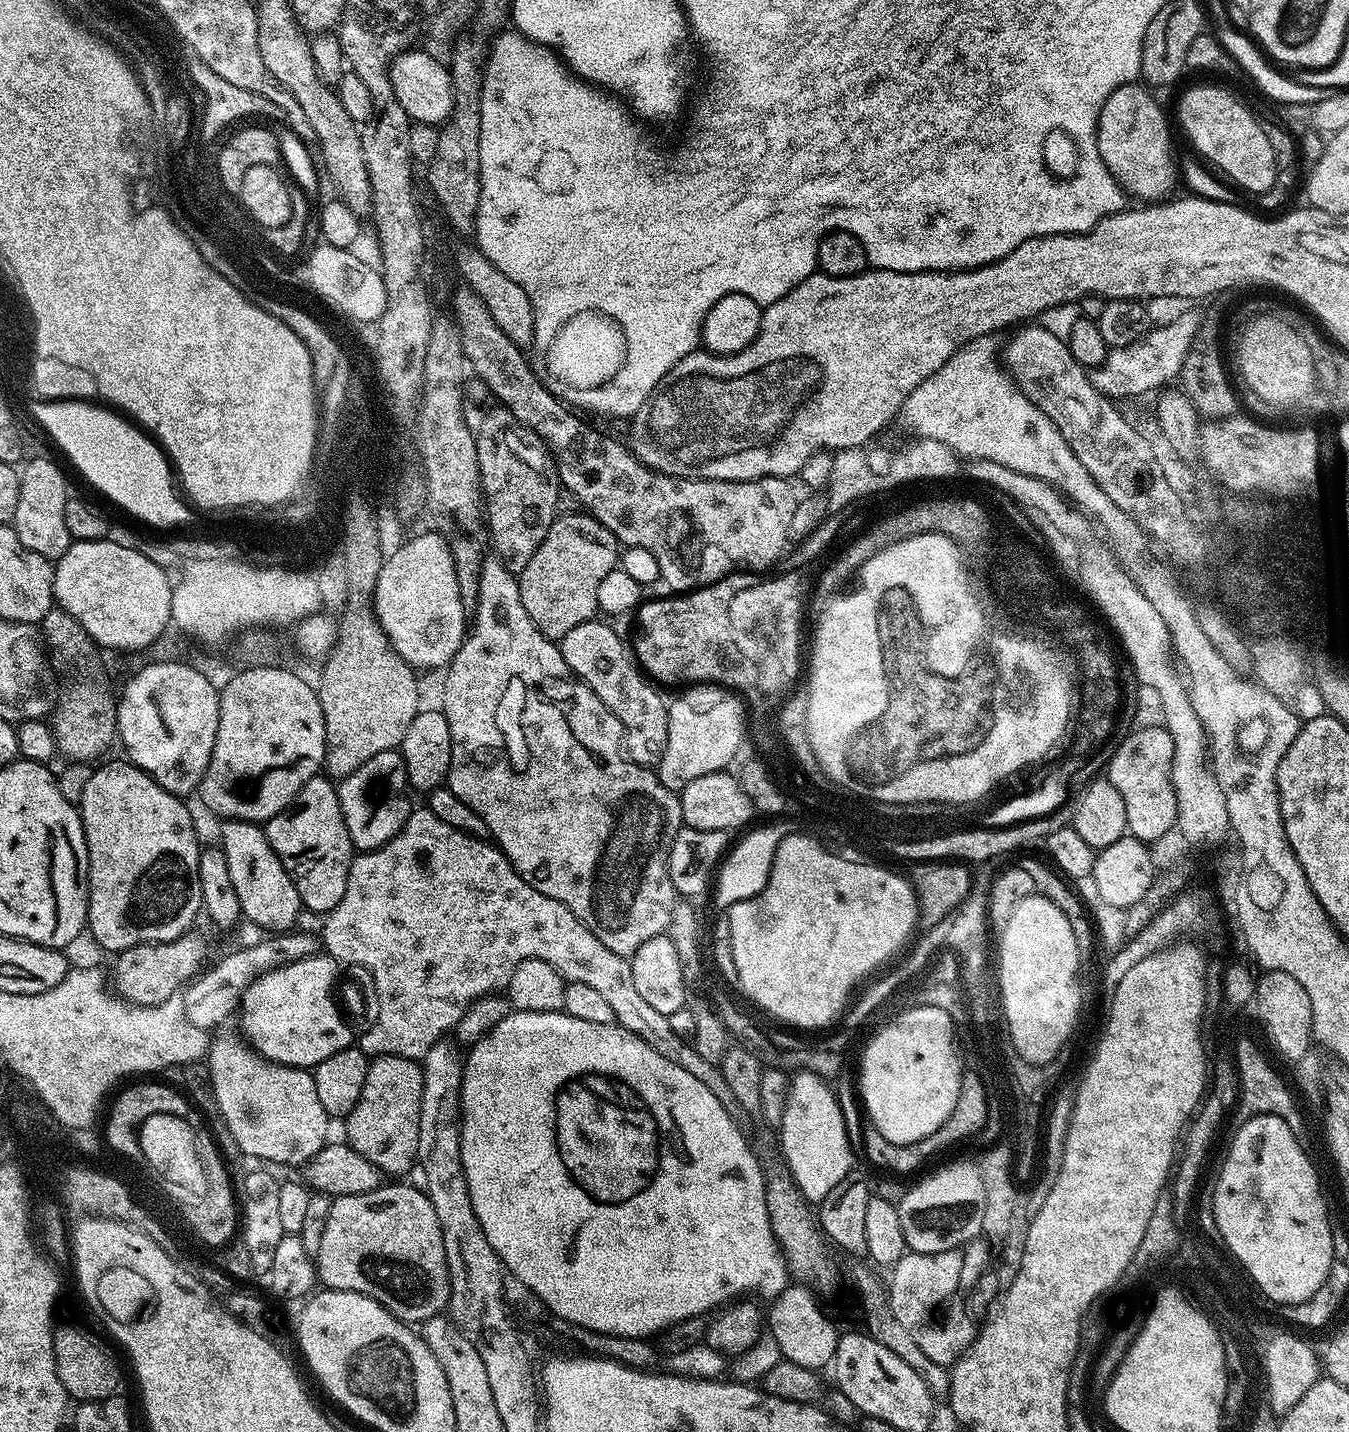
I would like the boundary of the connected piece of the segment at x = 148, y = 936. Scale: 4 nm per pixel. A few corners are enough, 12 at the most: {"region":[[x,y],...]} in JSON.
{"region":[[101,763],[78,805],[105,950],[202,912],[185,801]]}

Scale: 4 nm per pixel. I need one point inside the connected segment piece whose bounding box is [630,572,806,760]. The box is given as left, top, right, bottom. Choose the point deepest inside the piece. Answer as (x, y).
(742, 632)

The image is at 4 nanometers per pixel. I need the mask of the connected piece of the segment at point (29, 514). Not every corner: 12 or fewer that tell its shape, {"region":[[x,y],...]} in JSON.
{"region":[[44,456],[19,469],[10,526],[26,550],[55,562],[66,530],[68,480]]}

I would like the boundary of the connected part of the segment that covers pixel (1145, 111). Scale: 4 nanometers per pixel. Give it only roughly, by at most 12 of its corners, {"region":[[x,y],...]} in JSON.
{"region":[[1123,84],[1100,111],[1098,154],[1129,197],[1176,188],[1153,93]]}

